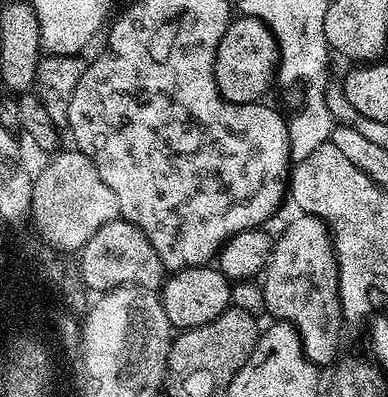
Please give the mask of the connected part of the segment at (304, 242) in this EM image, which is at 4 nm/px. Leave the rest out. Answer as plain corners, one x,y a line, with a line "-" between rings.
300,213
274,239
271,259
261,275
261,285
265,296
265,310
272,319
288,322
299,333
305,356
317,367
326,368
331,361
340,357
339,337
343,334
345,319
339,299
339,265
335,259
335,245
331,243
331,231
327,223
312,214

